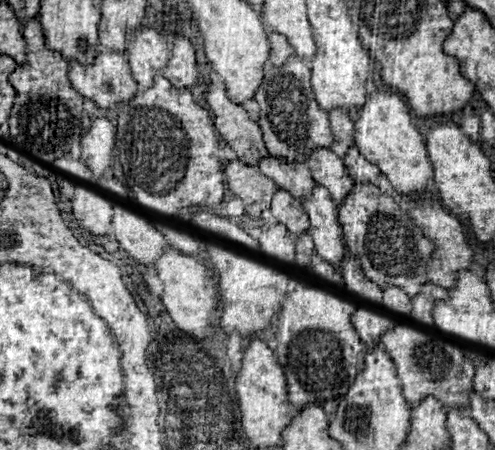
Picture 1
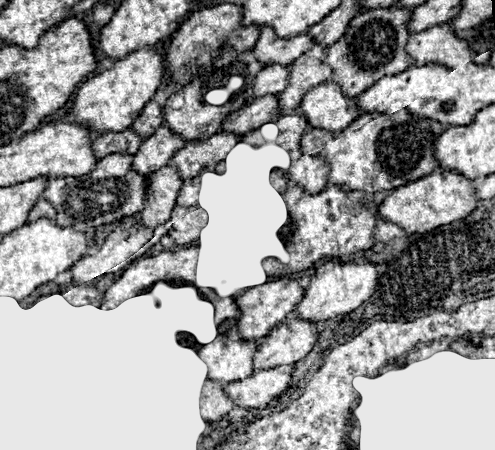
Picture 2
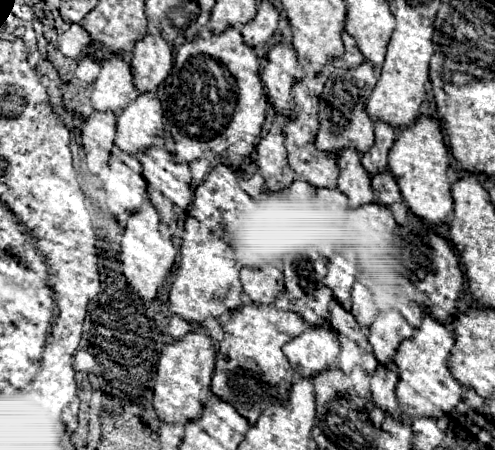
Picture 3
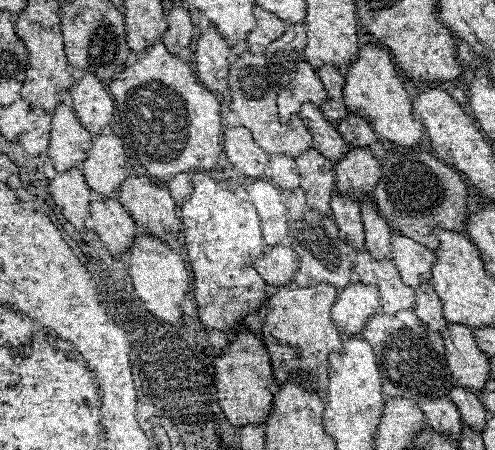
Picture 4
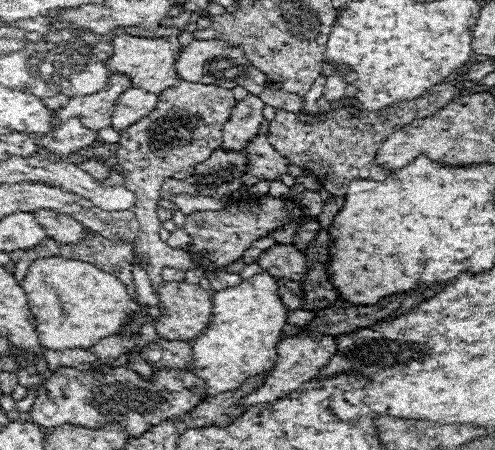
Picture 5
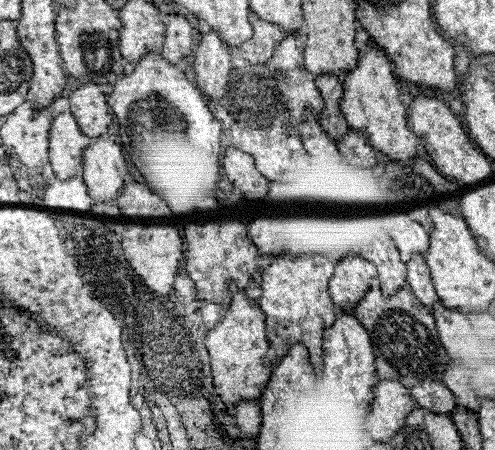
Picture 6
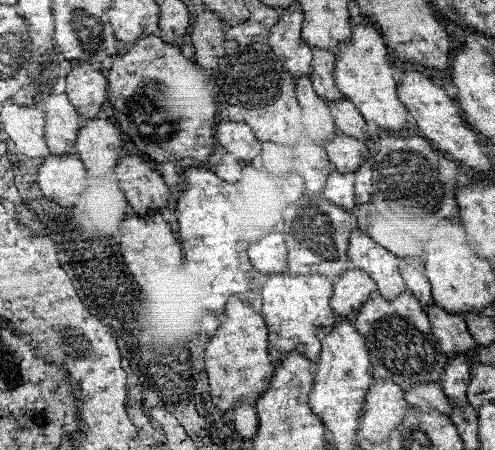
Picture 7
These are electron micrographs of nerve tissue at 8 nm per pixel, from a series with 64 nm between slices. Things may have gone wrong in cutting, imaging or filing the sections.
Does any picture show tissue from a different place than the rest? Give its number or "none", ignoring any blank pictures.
5

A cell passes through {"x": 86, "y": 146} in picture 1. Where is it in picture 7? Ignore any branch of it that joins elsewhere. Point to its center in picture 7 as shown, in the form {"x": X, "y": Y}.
{"x": 86, "y": 87}

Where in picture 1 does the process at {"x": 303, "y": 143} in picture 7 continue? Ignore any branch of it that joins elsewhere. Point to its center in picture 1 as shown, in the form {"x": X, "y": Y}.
{"x": 326, "y": 233}

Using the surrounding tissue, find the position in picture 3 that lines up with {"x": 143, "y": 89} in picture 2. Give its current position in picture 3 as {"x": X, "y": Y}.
{"x": 416, "y": 205}

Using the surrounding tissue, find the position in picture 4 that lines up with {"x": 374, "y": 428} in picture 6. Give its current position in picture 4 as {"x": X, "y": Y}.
{"x": 375, "y": 437}

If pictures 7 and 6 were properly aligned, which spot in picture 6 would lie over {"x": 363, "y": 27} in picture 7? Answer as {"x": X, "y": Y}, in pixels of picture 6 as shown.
{"x": 364, "y": 40}

